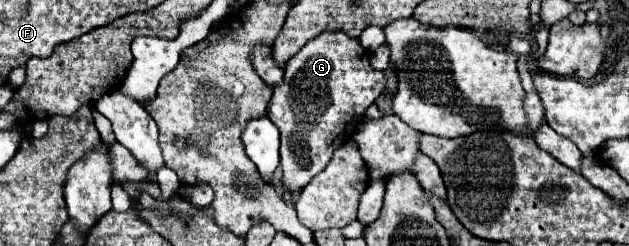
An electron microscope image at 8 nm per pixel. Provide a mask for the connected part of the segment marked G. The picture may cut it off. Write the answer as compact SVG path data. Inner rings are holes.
M334 31L322 33L314 37L308 45L304 45L286 65L284 65L284 81L274 87L274 95L270 99L268 117L280 131L280 157L282 157L282 187L288 193L300 191L308 185L308 181L320 173L328 161L332 159L334 147L338 149L352 137L352 129L364 119L366 109L376 101L376 97L386 87L386 77L382 71L376 71L370 65L370 51L360 45L358 39Z

